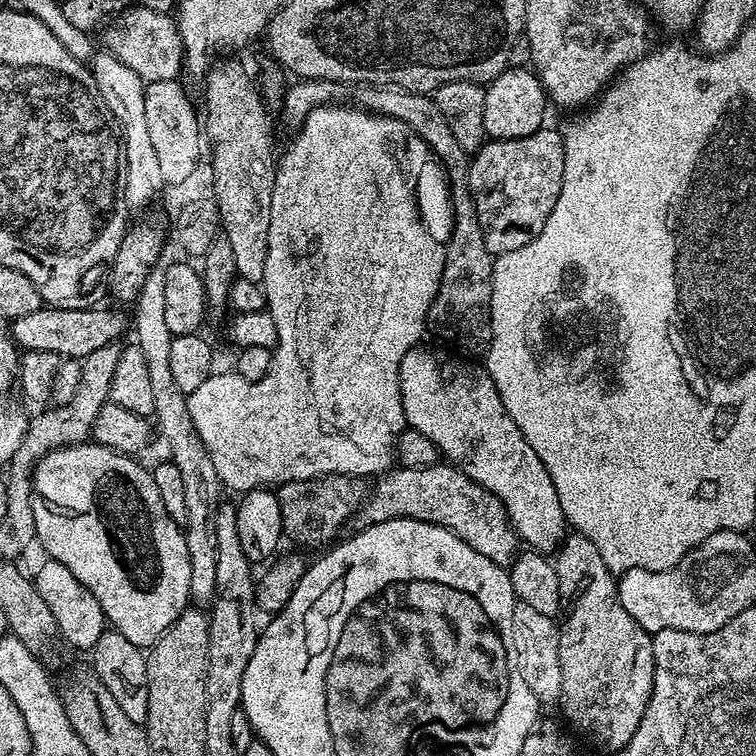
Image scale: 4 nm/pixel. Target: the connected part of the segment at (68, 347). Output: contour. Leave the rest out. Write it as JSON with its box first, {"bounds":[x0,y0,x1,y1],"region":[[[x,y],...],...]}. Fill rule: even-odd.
{"bounds":[10,306,130,360],"region":[[[42,306],[34,310],[34,314],[22,314],[22,318],[11,321],[10,331],[12,343],[24,352],[34,350],[50,350],[62,358],[83,360],[85,356],[94,354],[101,346],[115,344],[121,338],[124,327],[129,327],[130,320],[120,312],[105,306],[79,308],[78,310],[62,310]]]}

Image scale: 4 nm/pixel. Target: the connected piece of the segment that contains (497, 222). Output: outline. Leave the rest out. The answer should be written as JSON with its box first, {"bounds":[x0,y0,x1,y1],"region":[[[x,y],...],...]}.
{"bounds":[468,126,564,257],"region":[[[545,126],[526,138],[513,140],[488,140],[471,157],[468,166],[470,194],[474,198],[476,217],[482,226],[482,234],[486,238],[486,250],[493,257],[506,254],[510,250],[519,250],[526,246],[546,226],[546,218],[554,210],[554,202],[558,202],[558,194],[562,190],[562,174],[564,173],[564,138],[559,131]]]}

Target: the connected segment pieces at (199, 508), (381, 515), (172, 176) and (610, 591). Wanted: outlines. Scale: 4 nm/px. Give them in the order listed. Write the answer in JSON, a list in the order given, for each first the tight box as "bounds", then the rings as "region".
[{"bounds":[134,270,222,606],"region":[[[153,270],[146,278],[146,286],[142,286],[142,290],[136,296],[134,307],[136,307],[136,320],[134,316],[134,328],[136,324],[136,340],[135,347],[142,350],[142,358],[146,358],[146,371],[150,373],[150,391],[154,397],[154,428],[164,439],[164,444],[169,448],[170,459],[174,466],[178,466],[178,470],[184,483],[184,501],[186,501],[186,522],[182,525],[184,537],[186,538],[186,546],[190,550],[190,594],[192,595],[191,603],[196,606],[211,605],[212,600],[216,597],[216,564],[218,562],[218,541],[216,539],[216,523],[214,522],[214,514],[218,510],[218,506],[222,502],[222,485],[218,478],[218,470],[214,470],[214,461],[210,459],[210,454],[206,450],[204,443],[198,438],[198,432],[194,430],[194,424],[190,422],[190,412],[188,410],[188,397],[182,391],[178,390],[178,386],[174,383],[174,378],[170,371],[170,346],[172,345],[173,336],[170,330],[166,330],[166,294],[163,292],[166,282],[164,281],[164,273],[160,270]]]},{"bounds":[350,462,518,566],"region":[[[447,462],[426,465],[425,468],[396,466],[383,473],[371,485],[368,501],[352,517],[350,524],[353,529],[359,530],[378,522],[401,518],[442,526],[462,538],[462,542],[474,546],[478,554],[486,554],[490,562],[501,566],[511,565],[518,555],[516,529],[506,514],[504,503]]]},{"bounds":[144,79,202,186],"region":[[[179,79],[163,80],[148,84],[144,90],[150,143],[154,145],[162,178],[168,186],[184,184],[195,174],[196,163],[200,160],[200,144],[202,148],[202,120],[198,108],[196,110],[192,105],[187,90],[180,83]]]},{"bounds":[554,532,654,754],"region":[[[580,532],[565,535],[554,556],[555,568],[560,589],[560,602],[564,624],[559,625],[558,660],[562,662],[562,694],[559,707],[564,707],[564,716],[589,740],[612,754],[619,754],[634,738],[642,714],[650,702],[654,686],[654,650],[653,633],[642,630],[620,601],[618,580],[612,571],[602,562],[602,554],[594,547],[594,542]]]}]

